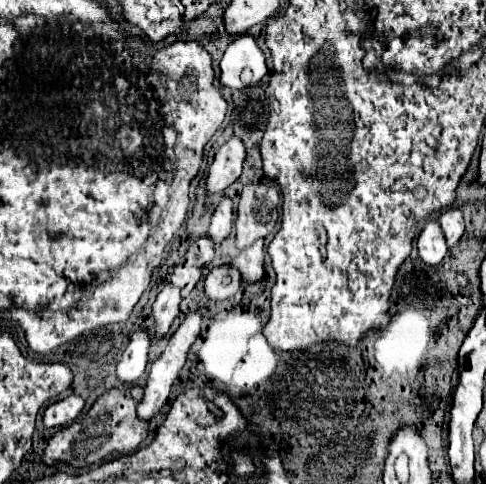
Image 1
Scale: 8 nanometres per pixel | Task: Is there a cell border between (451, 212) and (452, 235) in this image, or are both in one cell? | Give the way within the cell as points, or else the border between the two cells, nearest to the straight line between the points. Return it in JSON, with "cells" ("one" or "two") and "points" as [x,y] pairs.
{"cells":"one","points":[[452,224]]}

